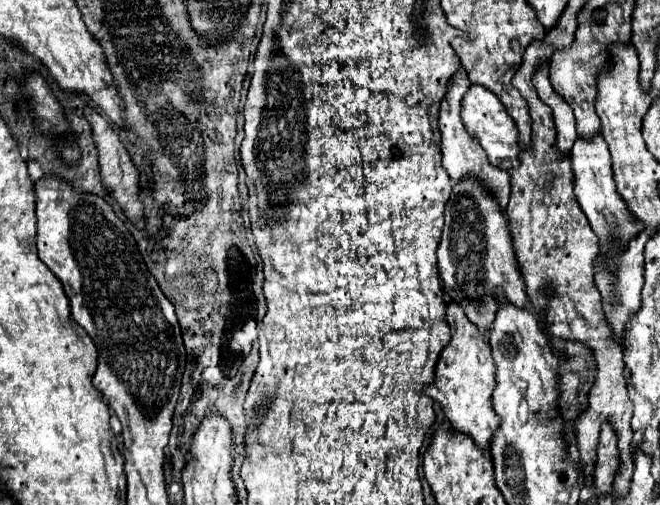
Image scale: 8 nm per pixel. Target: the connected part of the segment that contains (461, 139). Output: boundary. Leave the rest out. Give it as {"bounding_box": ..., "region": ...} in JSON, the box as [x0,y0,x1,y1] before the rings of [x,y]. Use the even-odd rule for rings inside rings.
{"bounding_box":[440,71,510,211],"region":[[[460,71],[450,81],[448,93],[446,93],[444,101],[442,101],[442,107],[440,107],[442,167],[446,169],[446,173],[450,175],[452,181],[462,181],[464,177],[474,177],[476,181],[484,181],[484,187],[488,189],[488,193],[492,193],[494,199],[498,201],[500,209],[506,211],[506,201],[510,197],[510,173],[506,173],[504,169],[494,169],[494,165],[488,163],[486,153],[482,151],[478,141],[466,131],[466,127],[462,125],[462,119],[460,119],[460,103],[462,103],[462,97],[466,95],[468,89],[470,89],[470,79],[466,77],[466,71]]]}

